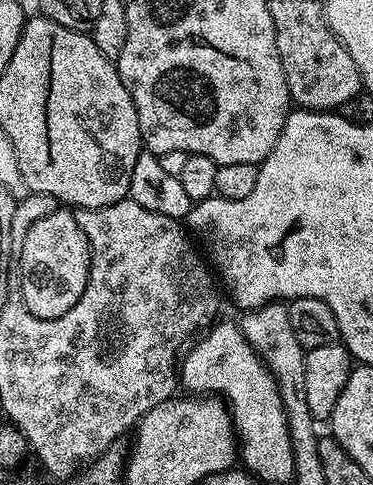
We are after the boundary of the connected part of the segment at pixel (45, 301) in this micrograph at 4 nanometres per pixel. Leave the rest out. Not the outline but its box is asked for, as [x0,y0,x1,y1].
[18,207,91,320]

